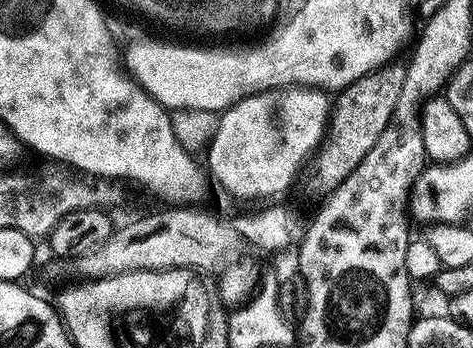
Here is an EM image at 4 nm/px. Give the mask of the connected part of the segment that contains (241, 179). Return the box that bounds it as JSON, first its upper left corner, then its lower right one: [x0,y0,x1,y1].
[207,87,331,194]

